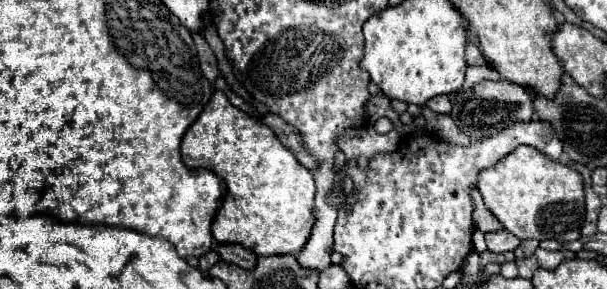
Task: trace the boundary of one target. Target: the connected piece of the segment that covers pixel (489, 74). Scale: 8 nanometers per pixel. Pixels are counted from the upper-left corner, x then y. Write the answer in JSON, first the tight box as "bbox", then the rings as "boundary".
{"bbox":[464,64,498,88],"boundary":[[[484,64],[484,66],[470,66],[468,68],[468,72],[466,72],[466,82],[464,82],[464,88],[470,88],[470,86],[474,86],[474,82],[480,82],[480,80],[498,80],[498,72],[492,68],[492,66],[488,66],[488,64]]]}

